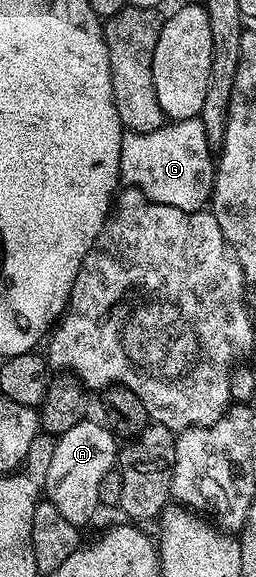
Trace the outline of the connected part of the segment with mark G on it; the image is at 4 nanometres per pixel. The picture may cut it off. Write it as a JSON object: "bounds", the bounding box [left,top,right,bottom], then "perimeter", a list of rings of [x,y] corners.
{"bounds":[119,117,215,213],"perimeter":[[[199,117],[166,123],[150,133],[126,132],[119,155],[121,181],[155,203],[195,213],[210,204],[213,195],[215,153]]]}

